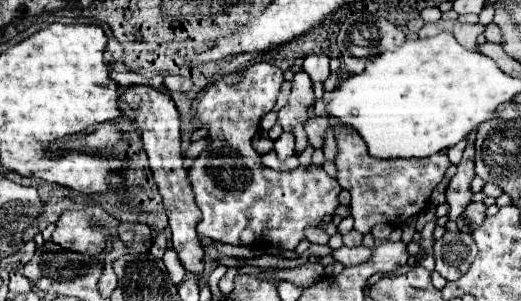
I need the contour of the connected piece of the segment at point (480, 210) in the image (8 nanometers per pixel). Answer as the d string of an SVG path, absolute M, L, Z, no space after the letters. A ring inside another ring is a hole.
M470 203L464 209L464 213L456 219L456 223L462 233L472 233L474 229L478 229L478 225L482 225L484 219L486 219L486 205L484 203Z

